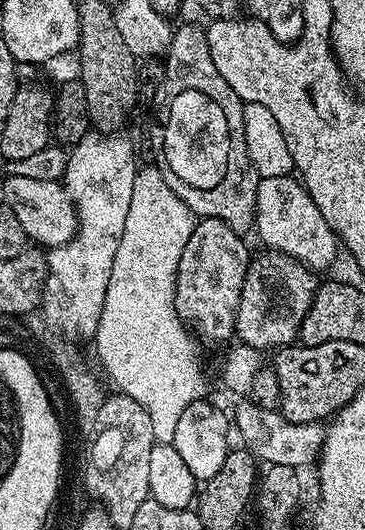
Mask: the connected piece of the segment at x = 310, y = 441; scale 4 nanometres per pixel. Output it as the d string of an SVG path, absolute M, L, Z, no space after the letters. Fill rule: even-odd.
M244 401L233 411L233 427L243 438L242 446L255 456L263 465L289 465L296 469L304 469L316 462L323 449L325 427L323 423L294 423L289 421L278 410L261 409L261 405Z

